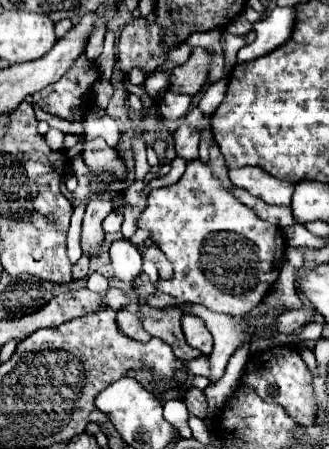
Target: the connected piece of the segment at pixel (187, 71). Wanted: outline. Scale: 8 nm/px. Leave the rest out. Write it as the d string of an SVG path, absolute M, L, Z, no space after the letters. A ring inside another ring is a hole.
M196 47L186 63L170 71L170 87L178 93L196 95L200 85L208 81L212 59L214 59L214 53L210 53L208 49Z

